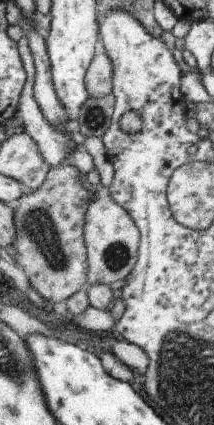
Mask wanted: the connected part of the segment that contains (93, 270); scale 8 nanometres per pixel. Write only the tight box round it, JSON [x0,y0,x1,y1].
[83,189,138,284]

